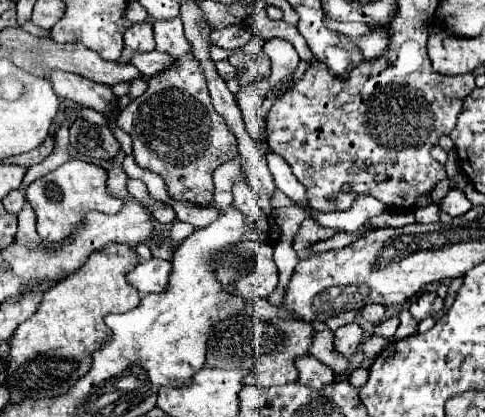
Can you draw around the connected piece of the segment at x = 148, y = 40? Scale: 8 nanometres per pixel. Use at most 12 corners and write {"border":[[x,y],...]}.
{"border":[[137,24],[125,32],[117,62],[131,62],[137,52],[155,48],[153,28]]}

